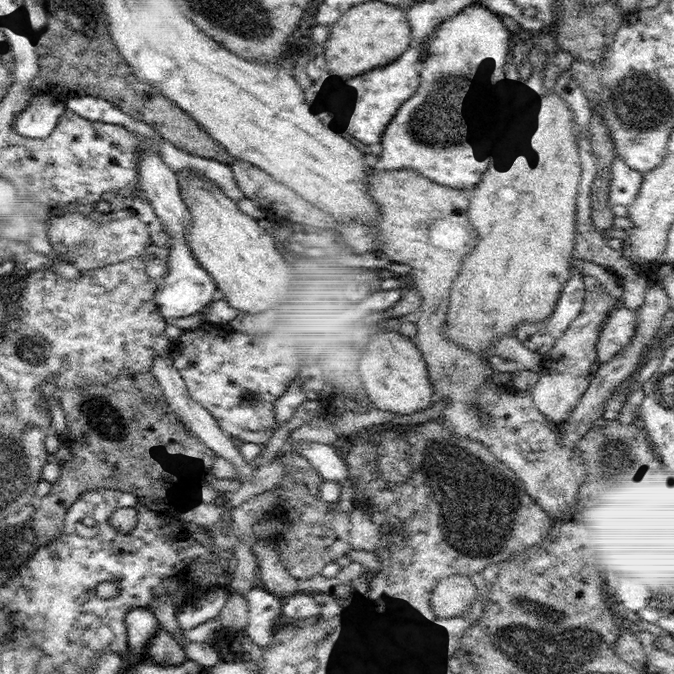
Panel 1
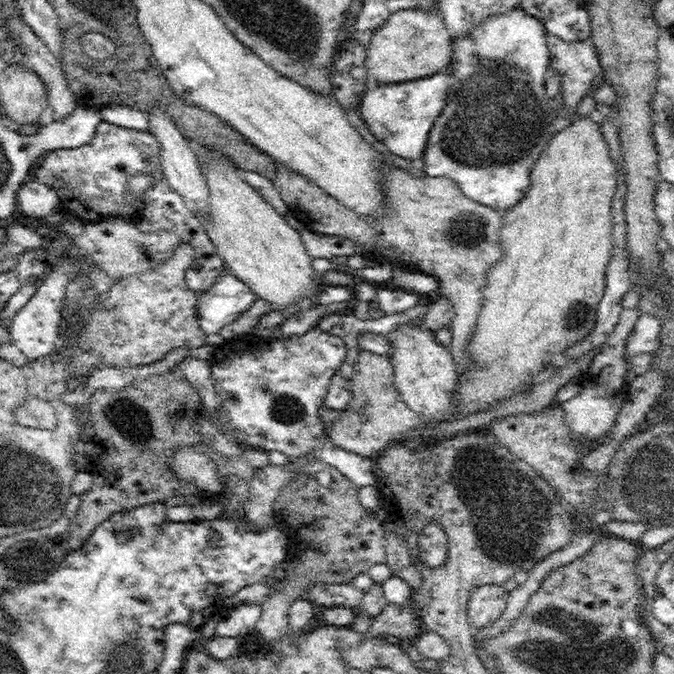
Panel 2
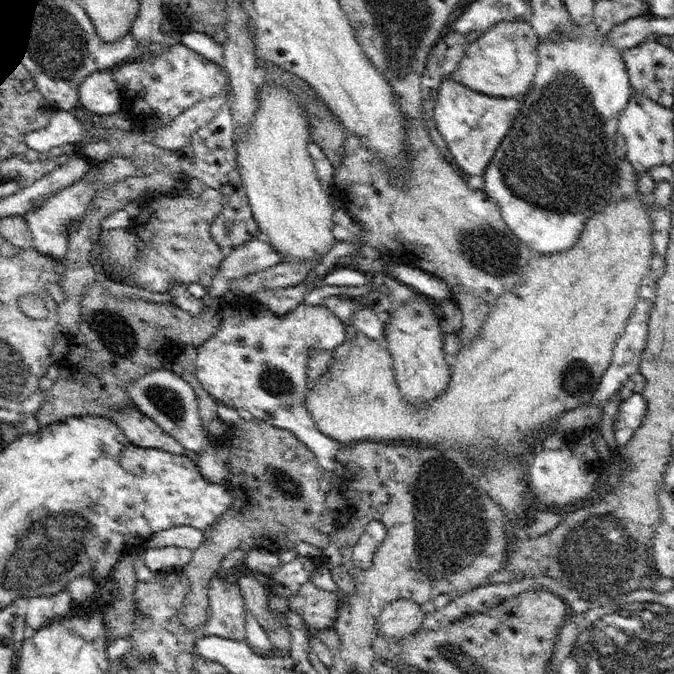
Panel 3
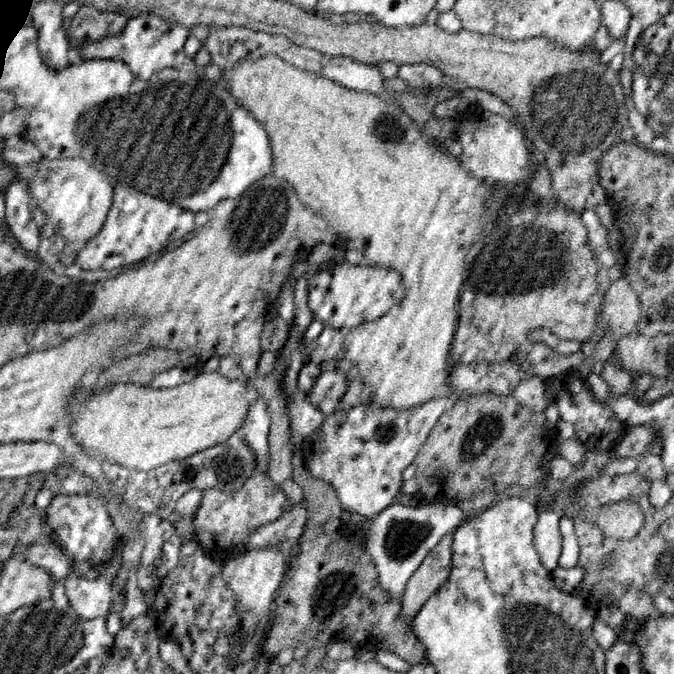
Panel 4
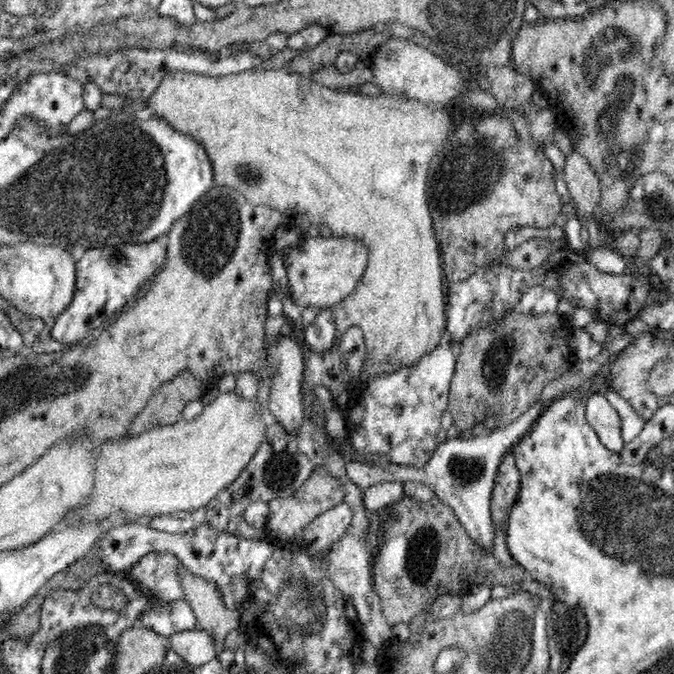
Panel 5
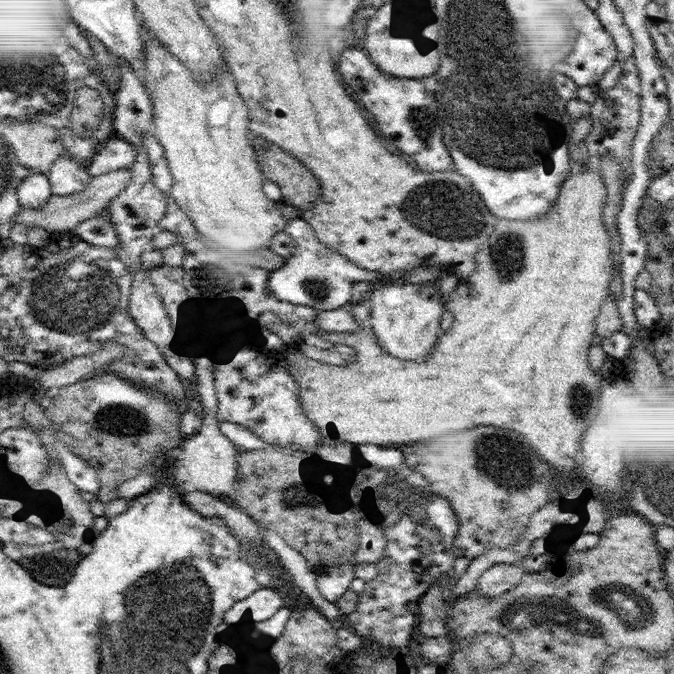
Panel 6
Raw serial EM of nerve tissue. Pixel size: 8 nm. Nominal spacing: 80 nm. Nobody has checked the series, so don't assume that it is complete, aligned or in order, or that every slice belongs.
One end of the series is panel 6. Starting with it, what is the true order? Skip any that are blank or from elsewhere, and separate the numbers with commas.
6, 5, 4, 3, 2, 1

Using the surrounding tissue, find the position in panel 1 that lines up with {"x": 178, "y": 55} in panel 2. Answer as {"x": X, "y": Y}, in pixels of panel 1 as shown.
{"x": 141, "y": 45}

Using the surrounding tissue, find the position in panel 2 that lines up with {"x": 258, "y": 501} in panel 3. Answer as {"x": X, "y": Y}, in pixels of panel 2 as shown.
{"x": 310, "y": 537}

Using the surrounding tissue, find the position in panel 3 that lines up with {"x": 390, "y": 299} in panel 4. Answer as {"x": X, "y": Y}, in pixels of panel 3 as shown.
{"x": 413, "y": 377}

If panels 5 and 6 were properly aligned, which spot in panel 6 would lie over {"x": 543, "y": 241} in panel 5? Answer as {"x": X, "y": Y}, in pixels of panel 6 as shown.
{"x": 438, "y": 544}

